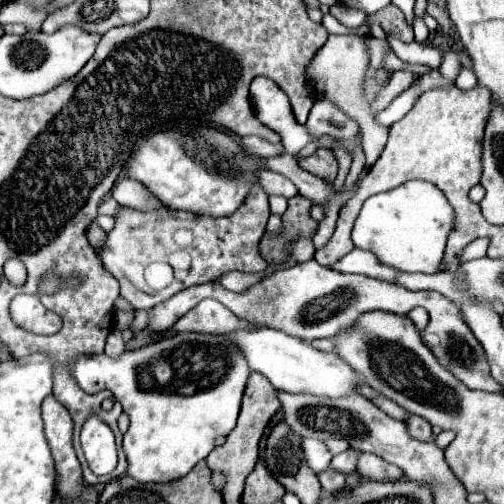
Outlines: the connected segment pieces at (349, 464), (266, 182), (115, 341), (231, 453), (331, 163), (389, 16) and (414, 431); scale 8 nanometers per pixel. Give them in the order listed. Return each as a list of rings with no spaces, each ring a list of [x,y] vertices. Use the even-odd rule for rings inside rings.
[[[349,447],[347,451],[343,451],[343,453],[339,453],[339,455],[333,457],[331,467],[337,469],[337,471],[343,471],[343,473],[351,473],[351,471],[355,471],[355,461],[359,459],[359,453],[361,451]]]
[[[269,169],[261,171],[259,181],[261,181],[261,187],[265,189],[267,195],[283,195],[283,197],[291,199],[298,194],[295,185],[283,175],[275,173],[275,171],[269,171]]]
[[[111,331],[109,333],[109,337],[107,337],[107,345],[105,345],[105,353],[109,355],[109,357],[117,357],[119,353],[123,353],[125,351],[125,341],[123,341],[123,337],[121,337],[121,331]]]
[[[251,373],[247,387],[245,387],[245,395],[242,397],[241,409],[237,419],[235,429],[229,433],[227,441],[221,447],[215,447],[209,455],[207,455],[207,467],[211,469],[219,469],[227,475],[227,483],[221,491],[225,501],[239,501],[241,493],[243,493],[243,483],[245,477],[253,471],[255,463],[257,463],[257,455],[259,455],[259,439],[267,427],[267,423],[273,417],[273,413],[279,409],[279,399],[277,399],[277,389],[261,375],[261,373]]]
[[[317,149],[313,155],[299,159],[299,167],[327,181],[333,181],[337,175],[337,161],[335,161],[333,151],[329,149]]]
[[[387,5],[387,7],[381,9],[379,13],[371,15],[371,17],[367,19],[367,23],[379,23],[385,33],[397,35],[397,37],[399,37],[401,41],[405,41],[405,43],[413,41],[413,29],[411,29],[411,25],[407,25],[403,11],[401,11],[399,7],[395,7],[395,5]]]
[[[411,415],[407,421],[407,429],[411,433],[411,437],[419,439],[419,441],[433,441],[435,435],[429,431],[429,423],[417,415]]]

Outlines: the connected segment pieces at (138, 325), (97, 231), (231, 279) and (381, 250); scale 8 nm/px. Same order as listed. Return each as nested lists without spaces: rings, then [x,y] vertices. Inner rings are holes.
[[[136,310],[130,330],[133,333],[144,330],[148,325],[148,318],[149,316],[147,310]]]
[[[93,221],[93,223],[89,225],[89,229],[87,229],[87,239],[89,239],[89,243],[91,243],[93,247],[99,247],[101,241],[105,239],[103,235],[105,235],[105,231],[103,231],[103,229]]]
[[[233,271],[233,273],[227,273],[219,279],[219,283],[229,289],[229,291],[245,291],[249,289],[251,285],[255,285],[257,281],[261,281],[263,277],[261,275],[249,275],[249,273],[239,273],[239,271]]]
[[[407,181],[393,191],[369,197],[353,227],[353,243],[371,251],[381,263],[405,273],[435,274],[441,265],[441,253],[455,225],[455,211],[447,197],[425,181]]]

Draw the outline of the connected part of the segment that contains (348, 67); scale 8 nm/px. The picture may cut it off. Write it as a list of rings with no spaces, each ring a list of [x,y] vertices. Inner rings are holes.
[[[329,35],[327,43],[319,53],[315,53],[307,77],[311,85],[327,99],[331,99],[335,105],[339,105],[349,117],[353,117],[363,133],[363,151],[367,157],[367,169],[379,159],[379,153],[383,151],[387,143],[387,127],[381,127],[373,121],[373,113],[369,109],[369,101],[363,93],[363,79],[369,63],[369,53],[367,53],[367,37],[363,35]]]

